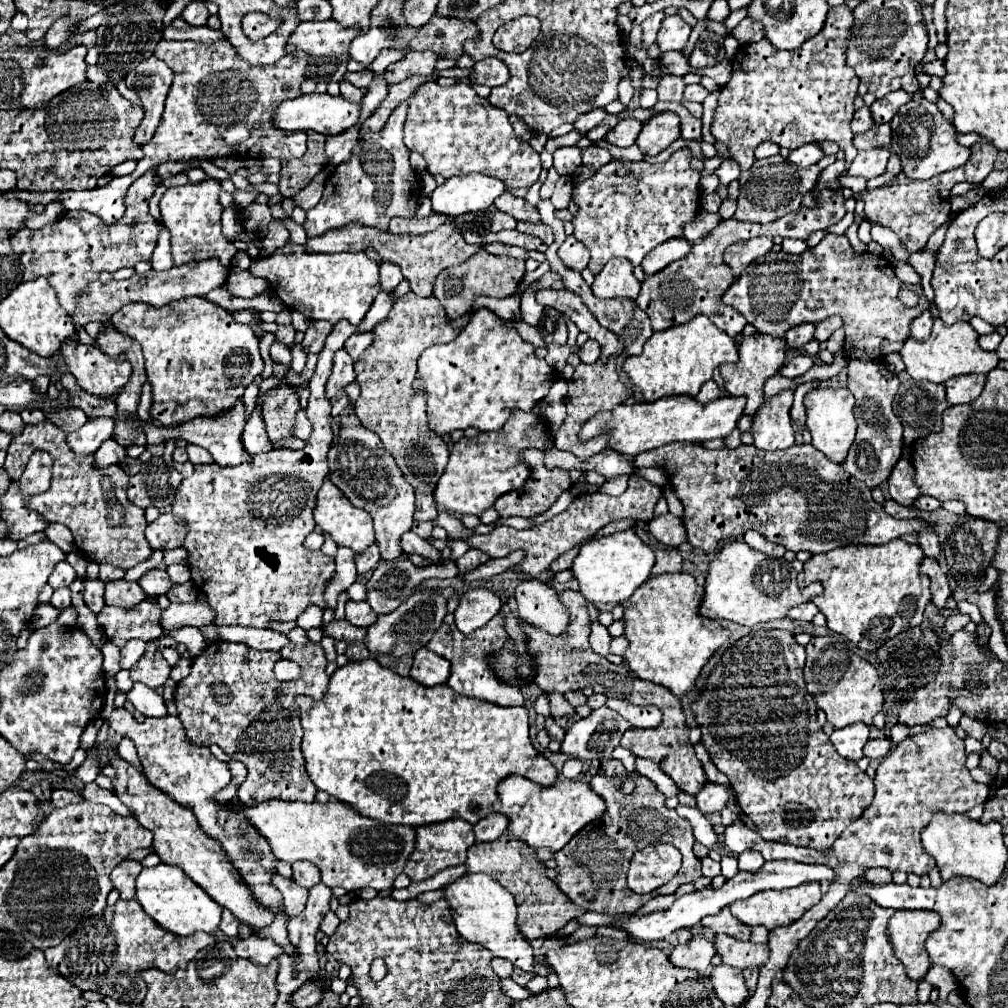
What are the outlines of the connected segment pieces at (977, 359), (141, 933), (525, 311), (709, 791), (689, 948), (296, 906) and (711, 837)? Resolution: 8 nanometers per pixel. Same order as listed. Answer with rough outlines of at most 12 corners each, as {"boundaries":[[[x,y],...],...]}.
{"boundaries":[[[935,320],[927,340],[899,350],[913,380],[947,382],[987,374],[997,354],[983,352],[969,322]],[[137,900],[45,950],[79,990],[141,1004],[141,970],[185,970],[211,934],[179,938]],[[531,288],[521,296],[523,322],[535,326],[543,314]],[[709,782],[697,794],[703,814],[721,812],[729,802],[725,786]],[[693,936],[675,946],[669,960],[707,976],[715,948],[709,940]],[[273,876],[271,884],[283,896],[287,916],[305,910],[307,890],[293,880]],[[679,804],[677,814],[693,826],[695,840],[707,848],[717,842],[711,822],[697,810]]]}

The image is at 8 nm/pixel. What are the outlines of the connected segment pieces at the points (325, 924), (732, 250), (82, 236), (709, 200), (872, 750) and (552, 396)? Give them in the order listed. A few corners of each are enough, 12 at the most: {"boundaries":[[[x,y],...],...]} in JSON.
{"boundaries":[[[333,910],[321,922],[321,930],[331,936],[337,926],[339,918]],[[767,237],[733,244],[725,252],[735,280],[771,250]],[[149,170],[105,224],[65,212],[11,246],[25,280],[45,276],[59,304],[99,278],[149,260],[161,224]],[[717,192],[703,198],[705,212],[717,212],[721,196]],[[885,738],[869,740],[865,744],[867,758],[885,758],[891,742]],[[555,380],[547,396],[547,404],[561,402],[567,392],[567,380]]]}

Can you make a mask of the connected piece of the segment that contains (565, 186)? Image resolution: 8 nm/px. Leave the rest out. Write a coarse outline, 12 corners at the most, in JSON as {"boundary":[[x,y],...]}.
{"boundary":[[561,176],[555,184],[551,202],[555,208],[567,208],[573,180]]}

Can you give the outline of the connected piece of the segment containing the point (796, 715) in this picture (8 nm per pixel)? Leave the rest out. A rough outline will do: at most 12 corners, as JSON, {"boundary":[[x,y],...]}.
{"boundary":[[787,630],[723,652],[691,708],[771,842],[827,850],[875,786],[837,754]]}

